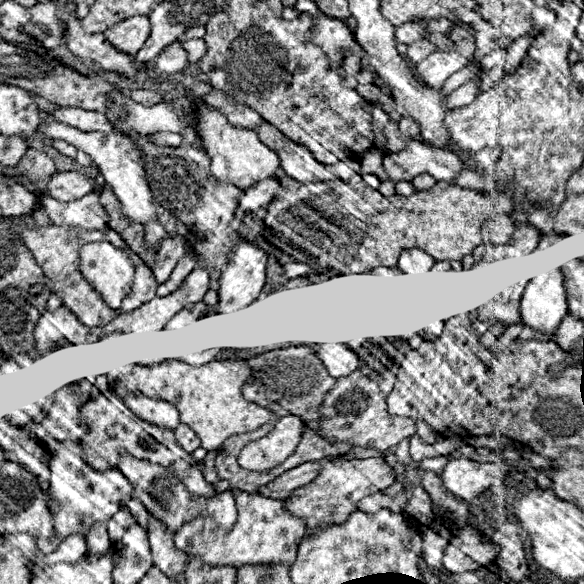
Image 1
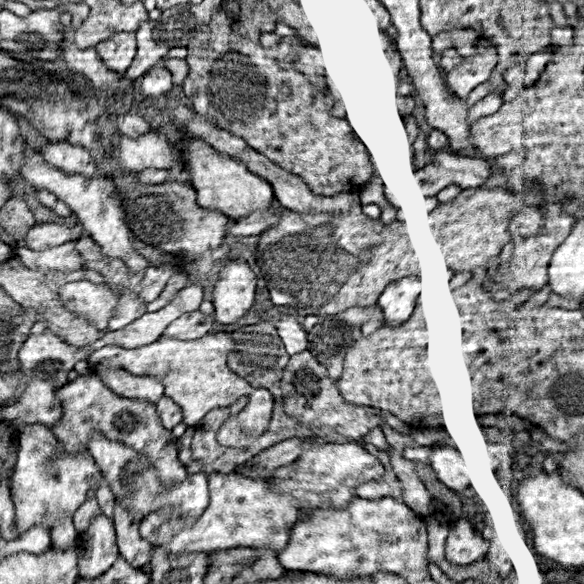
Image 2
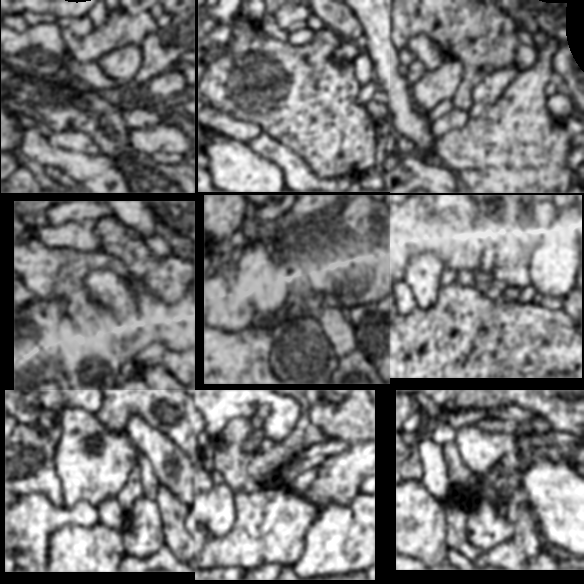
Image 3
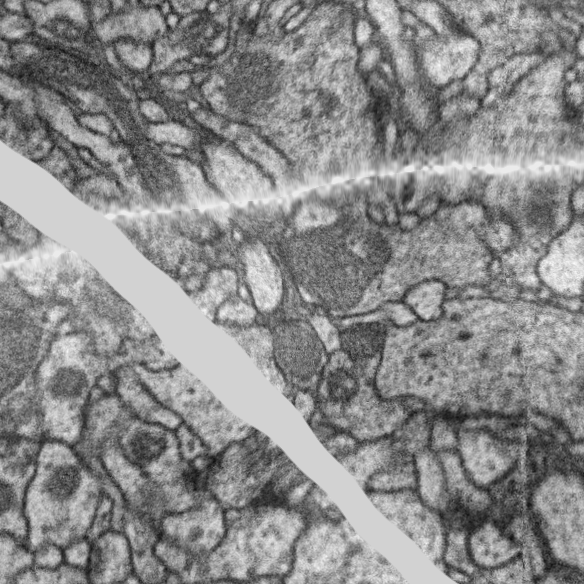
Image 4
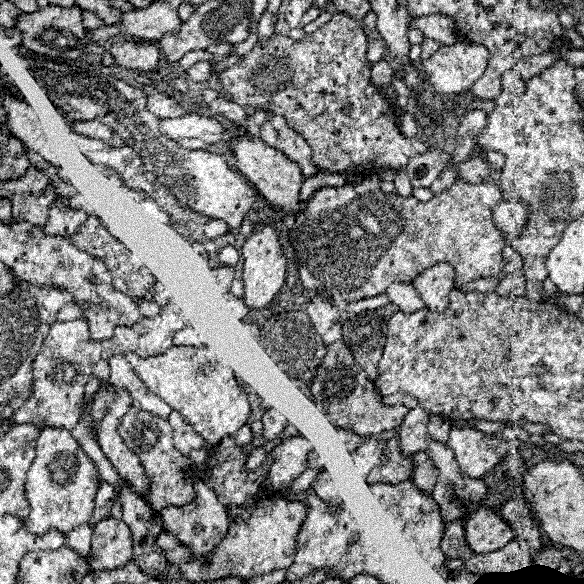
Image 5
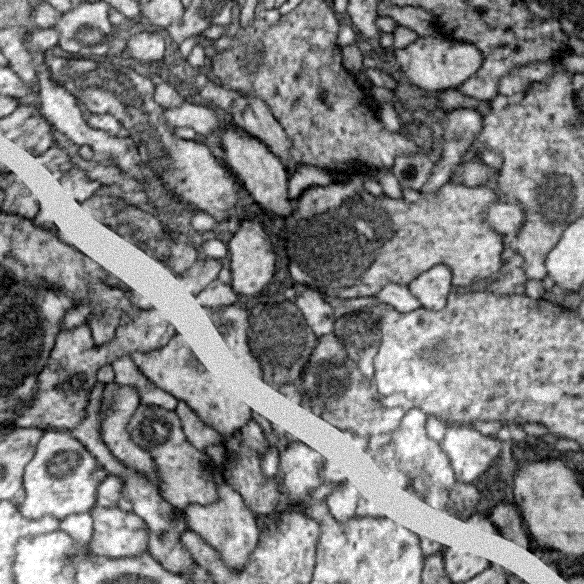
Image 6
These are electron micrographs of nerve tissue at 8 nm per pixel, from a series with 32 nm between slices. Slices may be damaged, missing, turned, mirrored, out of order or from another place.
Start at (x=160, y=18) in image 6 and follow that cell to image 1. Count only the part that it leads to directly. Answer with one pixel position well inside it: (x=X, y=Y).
(x=118, y=0)

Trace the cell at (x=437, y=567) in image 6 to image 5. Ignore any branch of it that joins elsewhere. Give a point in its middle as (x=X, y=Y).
(x=453, y=543)

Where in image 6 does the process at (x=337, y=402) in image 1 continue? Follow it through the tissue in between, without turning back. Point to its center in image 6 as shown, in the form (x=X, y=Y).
(x=338, y=393)

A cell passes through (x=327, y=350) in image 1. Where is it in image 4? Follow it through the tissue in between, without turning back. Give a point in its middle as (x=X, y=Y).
(x=330, y=336)

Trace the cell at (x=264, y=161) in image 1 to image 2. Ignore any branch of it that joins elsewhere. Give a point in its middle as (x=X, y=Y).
(x=225, y=185)

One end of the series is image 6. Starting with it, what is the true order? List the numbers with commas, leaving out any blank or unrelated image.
6, 5, 4, 3, 2, 1

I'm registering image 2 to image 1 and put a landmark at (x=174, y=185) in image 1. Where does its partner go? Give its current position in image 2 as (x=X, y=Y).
(x=158, y=222)

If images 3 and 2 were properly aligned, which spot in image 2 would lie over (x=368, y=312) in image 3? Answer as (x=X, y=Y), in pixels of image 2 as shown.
(x=322, y=321)

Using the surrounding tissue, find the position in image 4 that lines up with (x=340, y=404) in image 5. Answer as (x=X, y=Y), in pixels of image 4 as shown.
(x=342, y=407)

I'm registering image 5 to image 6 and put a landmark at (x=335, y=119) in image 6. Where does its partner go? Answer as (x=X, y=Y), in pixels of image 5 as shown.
(x=357, y=128)

